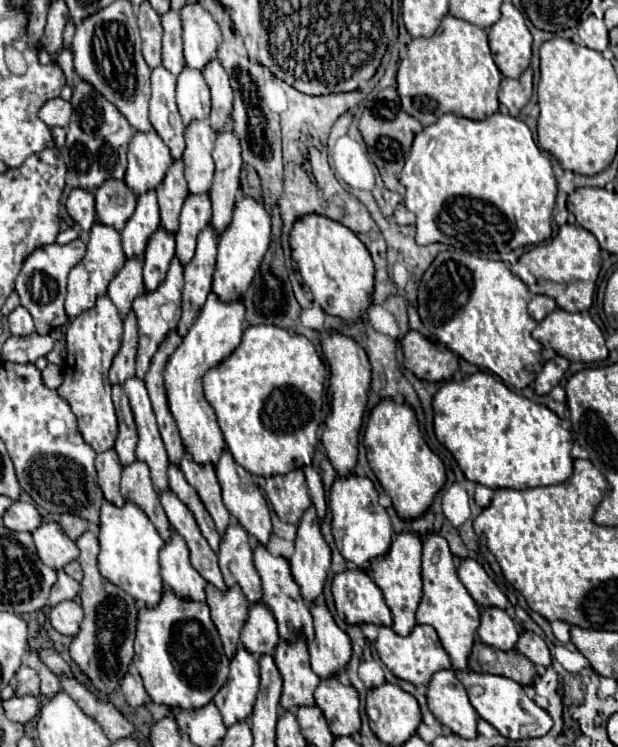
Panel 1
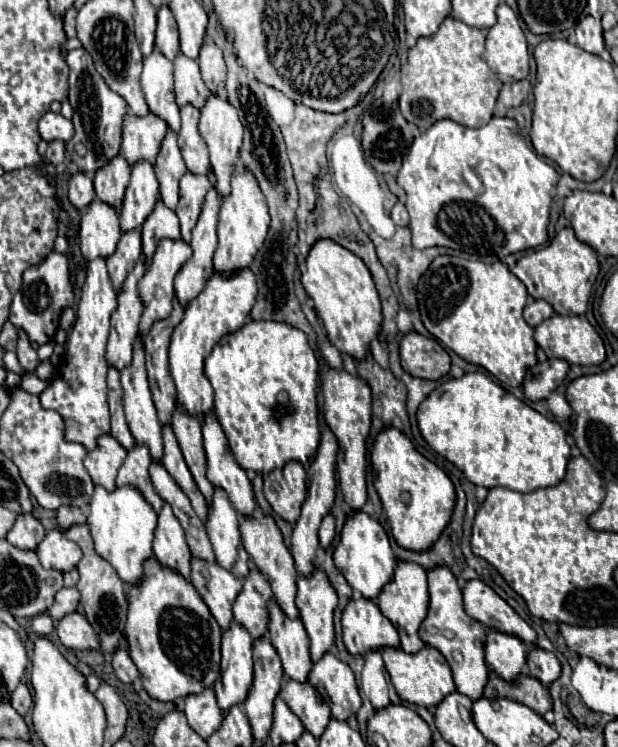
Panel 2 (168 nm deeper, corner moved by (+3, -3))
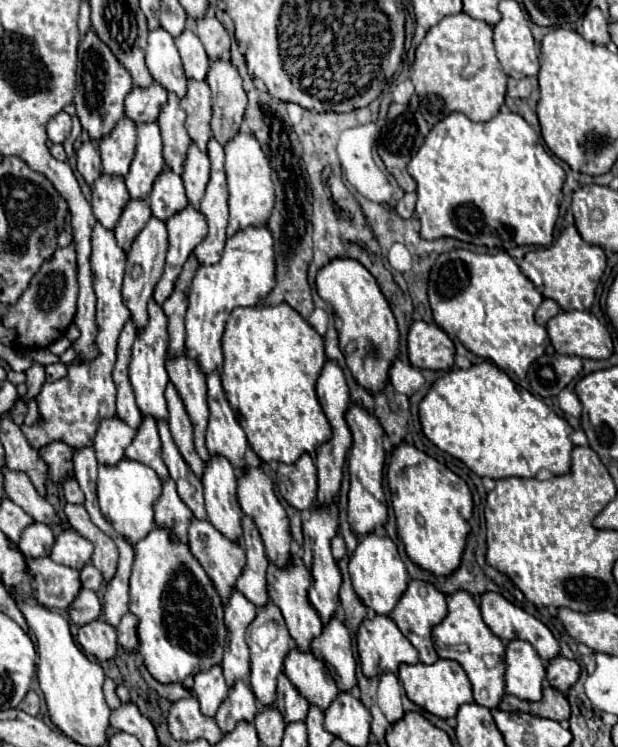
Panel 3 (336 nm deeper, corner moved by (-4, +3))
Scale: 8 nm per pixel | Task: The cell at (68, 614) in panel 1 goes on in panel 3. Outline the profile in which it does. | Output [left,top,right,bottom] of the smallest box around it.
[77,619,117,661]

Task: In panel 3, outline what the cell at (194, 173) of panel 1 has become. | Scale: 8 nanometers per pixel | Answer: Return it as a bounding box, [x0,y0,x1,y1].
[179,81,211,151]

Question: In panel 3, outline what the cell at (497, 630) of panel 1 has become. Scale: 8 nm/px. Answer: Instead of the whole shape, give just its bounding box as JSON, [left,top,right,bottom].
[505,639,545,699]

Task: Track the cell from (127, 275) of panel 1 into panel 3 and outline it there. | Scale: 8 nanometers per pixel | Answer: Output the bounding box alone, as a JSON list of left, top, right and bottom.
[115,201,151,253]

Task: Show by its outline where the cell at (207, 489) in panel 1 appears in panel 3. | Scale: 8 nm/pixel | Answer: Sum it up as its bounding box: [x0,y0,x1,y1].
[167,355,209,461]

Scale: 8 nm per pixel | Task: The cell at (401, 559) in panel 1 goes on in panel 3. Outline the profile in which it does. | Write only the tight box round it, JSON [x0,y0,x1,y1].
[391,579,447,663]

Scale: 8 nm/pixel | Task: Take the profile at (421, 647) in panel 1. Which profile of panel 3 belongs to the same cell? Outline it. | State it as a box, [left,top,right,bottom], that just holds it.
[399,659,473,719]

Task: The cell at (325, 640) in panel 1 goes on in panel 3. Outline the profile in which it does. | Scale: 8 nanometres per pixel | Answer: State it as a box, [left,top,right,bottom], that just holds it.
[303,505,341,625]

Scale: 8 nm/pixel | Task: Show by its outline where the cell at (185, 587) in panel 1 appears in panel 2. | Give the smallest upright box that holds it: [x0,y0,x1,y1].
[154,503,190,579]

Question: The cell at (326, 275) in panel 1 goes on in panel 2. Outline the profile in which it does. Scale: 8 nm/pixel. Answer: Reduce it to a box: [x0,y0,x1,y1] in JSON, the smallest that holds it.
[302,239,382,361]

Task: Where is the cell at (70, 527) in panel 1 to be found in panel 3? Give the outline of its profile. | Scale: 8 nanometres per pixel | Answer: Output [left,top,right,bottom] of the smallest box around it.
[63,479,85,505]

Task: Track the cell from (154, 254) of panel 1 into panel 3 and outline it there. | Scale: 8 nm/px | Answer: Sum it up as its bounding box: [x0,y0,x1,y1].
[149,167,187,223]

